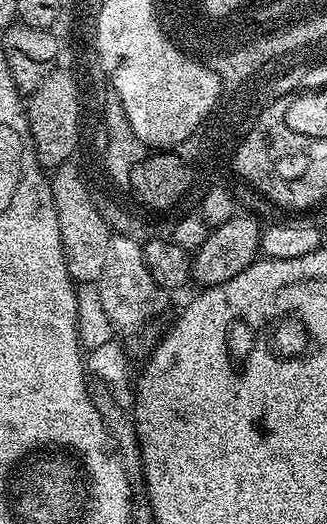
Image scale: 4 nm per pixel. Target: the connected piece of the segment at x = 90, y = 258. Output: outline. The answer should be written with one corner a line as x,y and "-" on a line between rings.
62,170
52,184
54,209
58,213
58,229
62,237
62,249
66,257
66,269
77,284
99,282
103,269
106,269
106,249
112,235
110,227
100,222
96,212
88,202
80,180
72,170

